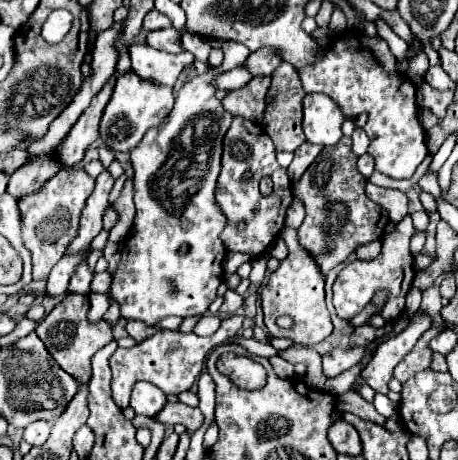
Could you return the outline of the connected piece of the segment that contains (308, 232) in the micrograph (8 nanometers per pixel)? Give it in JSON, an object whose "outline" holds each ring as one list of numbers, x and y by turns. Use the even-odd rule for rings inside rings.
{"outline":[[342,137,338,145,324,147,302,179,294,183,294,197,302,199,306,207,306,219,298,229,300,245,310,251,322,273,342,263,358,245,382,239,384,227,390,223,388,211,366,197,364,187,368,179,356,169,358,157,352,153,350,145,352,139]]}

